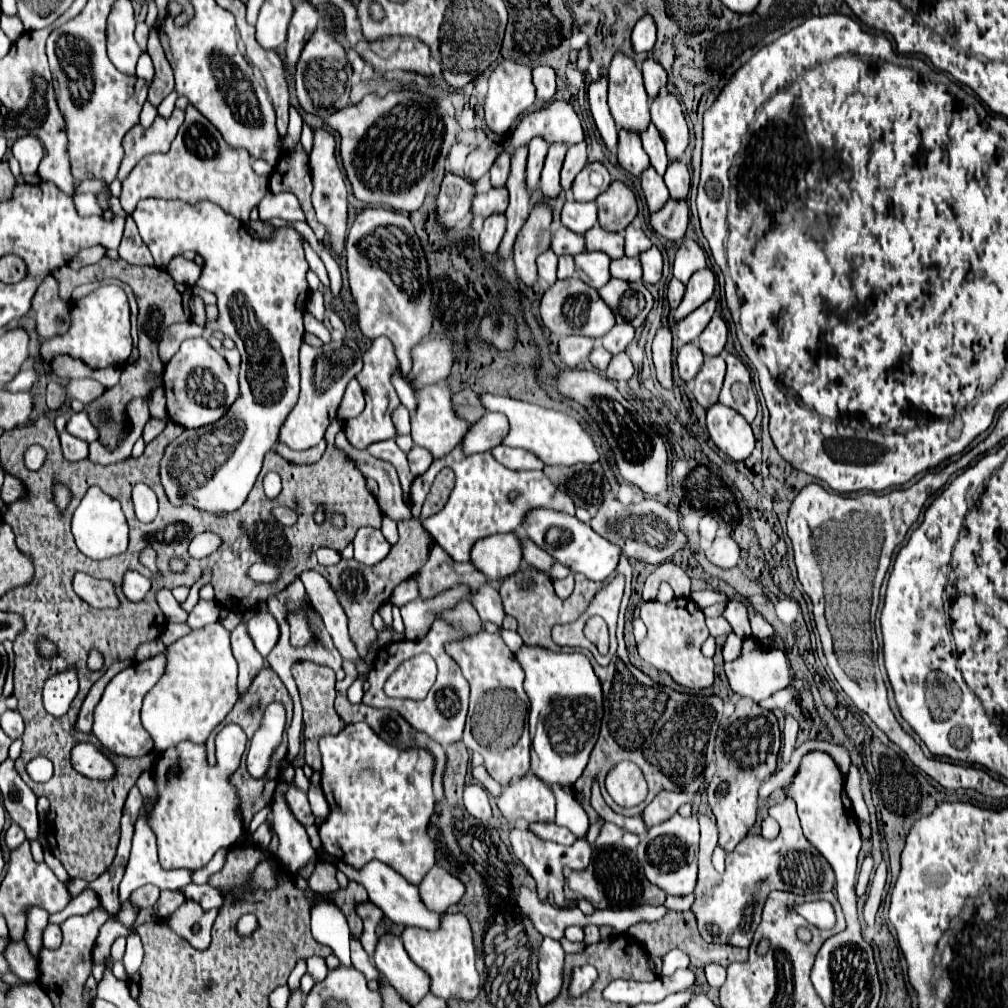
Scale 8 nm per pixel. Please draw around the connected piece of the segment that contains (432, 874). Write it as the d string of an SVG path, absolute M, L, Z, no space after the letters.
M432 867L424 875L424 881L420 881L418 893L424 905L428 905L428 909L442 913L462 899L464 885L460 879L456 879L442 867Z

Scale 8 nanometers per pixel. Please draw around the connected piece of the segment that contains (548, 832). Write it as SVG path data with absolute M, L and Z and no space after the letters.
M530 823L528 829L532 829L532 833L536 833L536 837L544 841L554 841L562 845L572 845L576 841L576 835L570 829L564 829L556 823Z

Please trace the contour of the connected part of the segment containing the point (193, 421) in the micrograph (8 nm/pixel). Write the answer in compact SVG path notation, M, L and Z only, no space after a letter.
M204 337L186 339L178 353L164 365L164 391L168 415L174 423L182 427L204 427L218 421L238 397L238 375L232 373L226 359Z

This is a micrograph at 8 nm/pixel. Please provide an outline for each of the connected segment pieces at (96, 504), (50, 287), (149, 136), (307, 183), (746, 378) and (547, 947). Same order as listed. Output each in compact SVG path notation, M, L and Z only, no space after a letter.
M90 487L82 503L76 507L72 517L72 533L78 549L90 559L108 559L120 555L128 545L128 525L124 521L120 503L114 497L106 495L100 487Z
M46 277L32 297L32 311L36 333L42 337L54 337L70 327L70 305L58 297L56 279Z
M174 109L168 119L158 115L156 121L152 123L152 127L136 125L130 133L126 133L126 137L122 141L124 159L118 169L118 179L124 181L128 177L128 173L134 169L134 165L148 153L156 153L156 151L168 153L170 143L174 141L182 121L184 121L184 111Z
M298 145L292 155L282 157L282 161L278 163L278 171L280 171L280 177L282 177L282 191L294 193L298 197L308 225L314 229L316 235L324 237L326 231L316 221L316 215L312 211L312 203L310 203L312 179L310 179L310 169L308 169L308 155L304 153L302 145Z
M726 355L726 379L720 393L720 403L738 411L748 423L752 423L756 417L756 391L752 387L750 371L740 357Z
M544 937L540 951L538 951L538 983L536 983L536 995L540 999L540 1005L546 1005L554 1001L562 987L562 969L564 969L564 949L558 941Z

